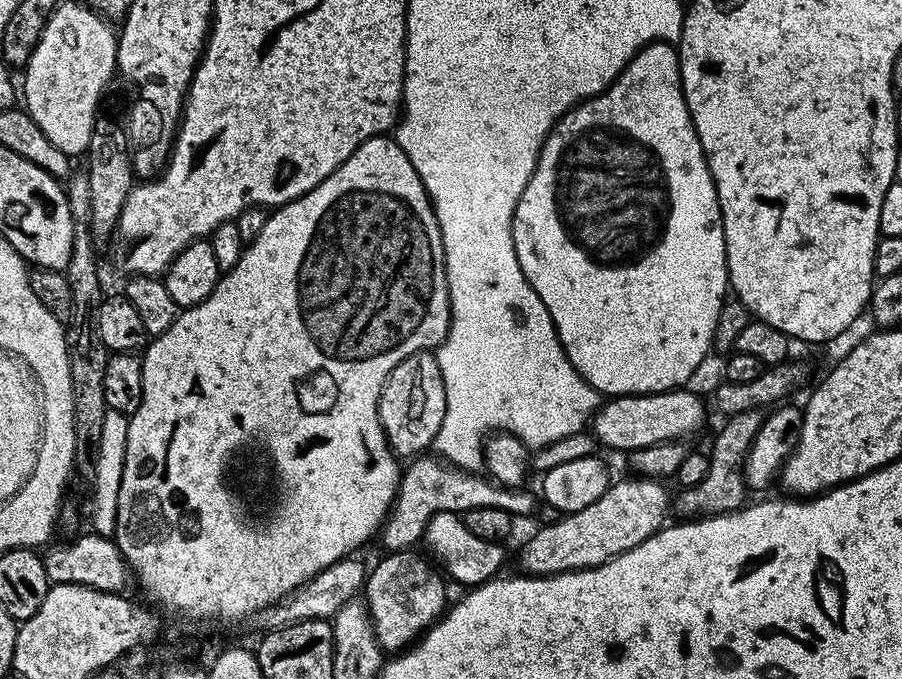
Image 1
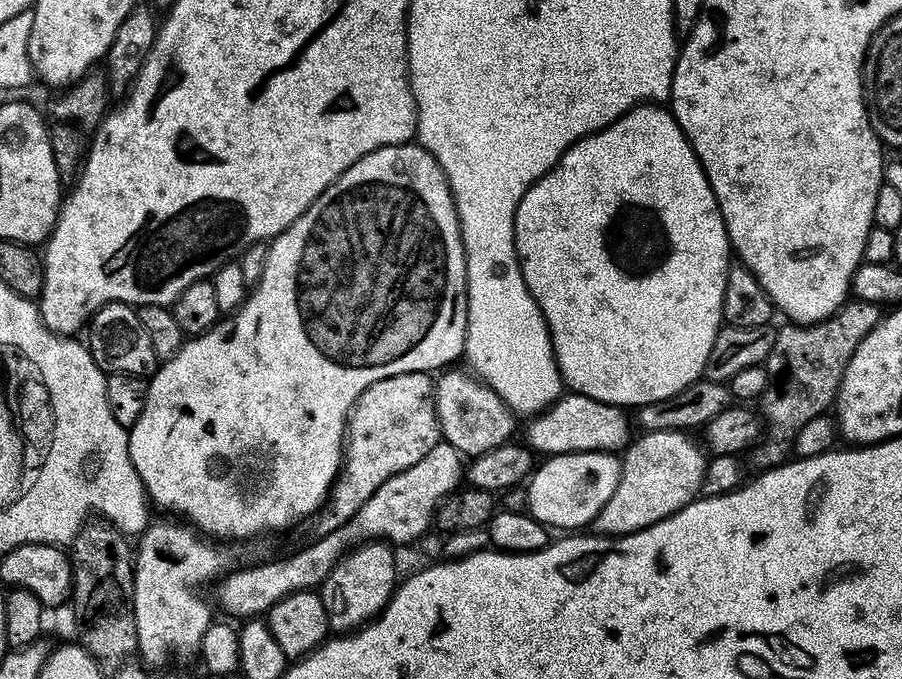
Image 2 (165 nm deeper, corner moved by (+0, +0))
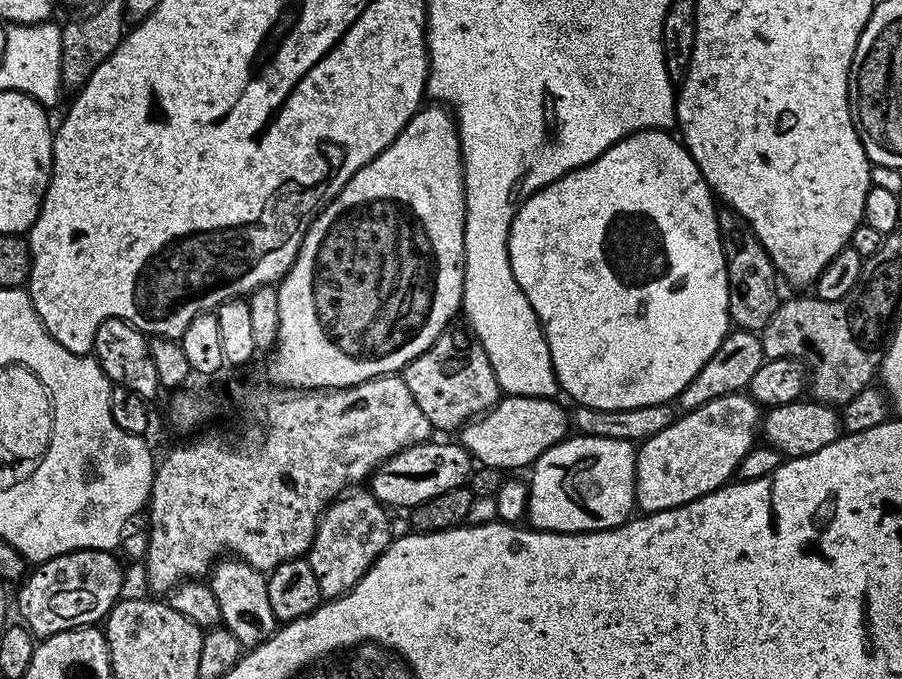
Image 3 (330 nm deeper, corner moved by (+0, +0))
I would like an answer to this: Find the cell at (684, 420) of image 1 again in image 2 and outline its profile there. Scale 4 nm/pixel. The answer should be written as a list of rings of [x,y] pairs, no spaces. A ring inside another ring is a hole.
[[[580,392],[561,395],[560,399],[545,411],[527,421],[527,447],[536,454],[544,452],[545,457],[561,456],[563,452],[619,453],[630,440],[630,435],[628,436],[630,416],[624,412],[627,411],[623,407],[598,402],[594,398],[583,396]]]

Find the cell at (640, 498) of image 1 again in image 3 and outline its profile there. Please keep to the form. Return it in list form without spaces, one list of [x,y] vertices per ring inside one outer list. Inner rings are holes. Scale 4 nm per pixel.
[[[739,392],[677,415],[666,430],[636,448],[636,508],[644,514],[665,512],[723,488],[757,443],[761,420],[761,409],[751,396]]]

